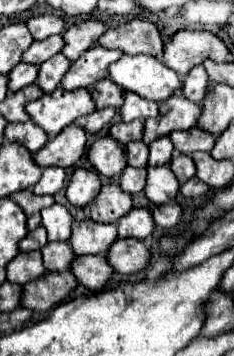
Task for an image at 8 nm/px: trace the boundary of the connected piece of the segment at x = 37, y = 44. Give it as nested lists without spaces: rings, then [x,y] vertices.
[[[53,35],[53,37],[47,37],[47,39],[43,39],[43,41],[33,41],[31,47],[23,53],[21,61],[23,61],[23,63],[41,65],[41,61],[47,61],[49,57],[57,55],[63,45],[65,45],[65,43],[63,43],[63,37],[61,37],[61,35]]]

